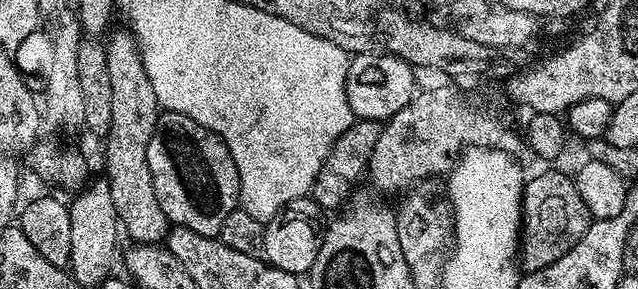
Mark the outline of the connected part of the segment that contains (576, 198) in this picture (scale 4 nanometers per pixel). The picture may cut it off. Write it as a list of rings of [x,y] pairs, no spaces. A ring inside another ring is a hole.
[[[543,171],[526,180],[523,185],[523,225],[519,245],[518,262],[524,272],[545,269],[545,265],[553,265],[560,257],[565,257],[581,237],[585,237],[585,229],[593,222],[589,209],[585,209],[585,201],[581,201],[581,193],[577,193],[577,185],[570,174],[563,171]]]

